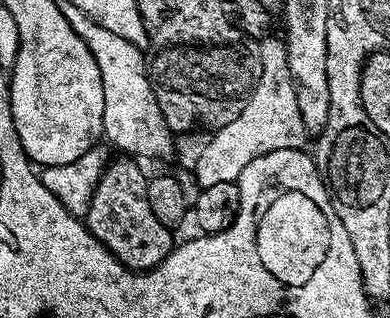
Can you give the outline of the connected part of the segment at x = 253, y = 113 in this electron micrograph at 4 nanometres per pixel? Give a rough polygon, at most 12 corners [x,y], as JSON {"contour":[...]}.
{"contour":[[285,41],[260,42],[247,107],[210,136],[191,172],[201,189],[239,180],[267,151],[300,149]]}

